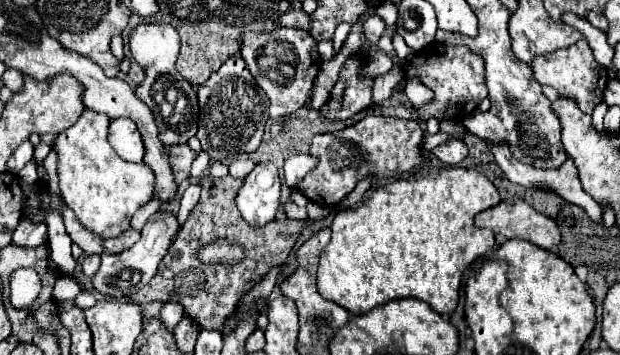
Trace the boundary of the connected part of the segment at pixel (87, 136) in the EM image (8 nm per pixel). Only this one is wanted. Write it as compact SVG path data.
M86 108L78 122L54 140L62 198L78 222L104 240L124 234L132 216L154 196L154 172L144 162L130 164L122 160L108 142L108 126L110 118Z

